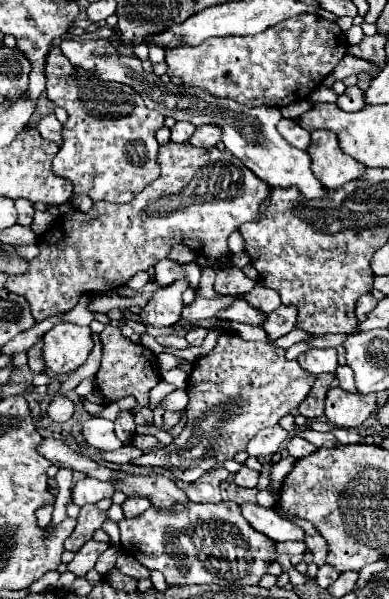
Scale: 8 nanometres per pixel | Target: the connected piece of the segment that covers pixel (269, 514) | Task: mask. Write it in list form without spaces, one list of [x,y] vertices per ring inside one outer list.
[[[242,503],[240,505],[242,517],[256,529],[262,531],[272,541],[302,541],[304,531],[296,523],[280,517],[274,509],[260,507],[258,503]]]

